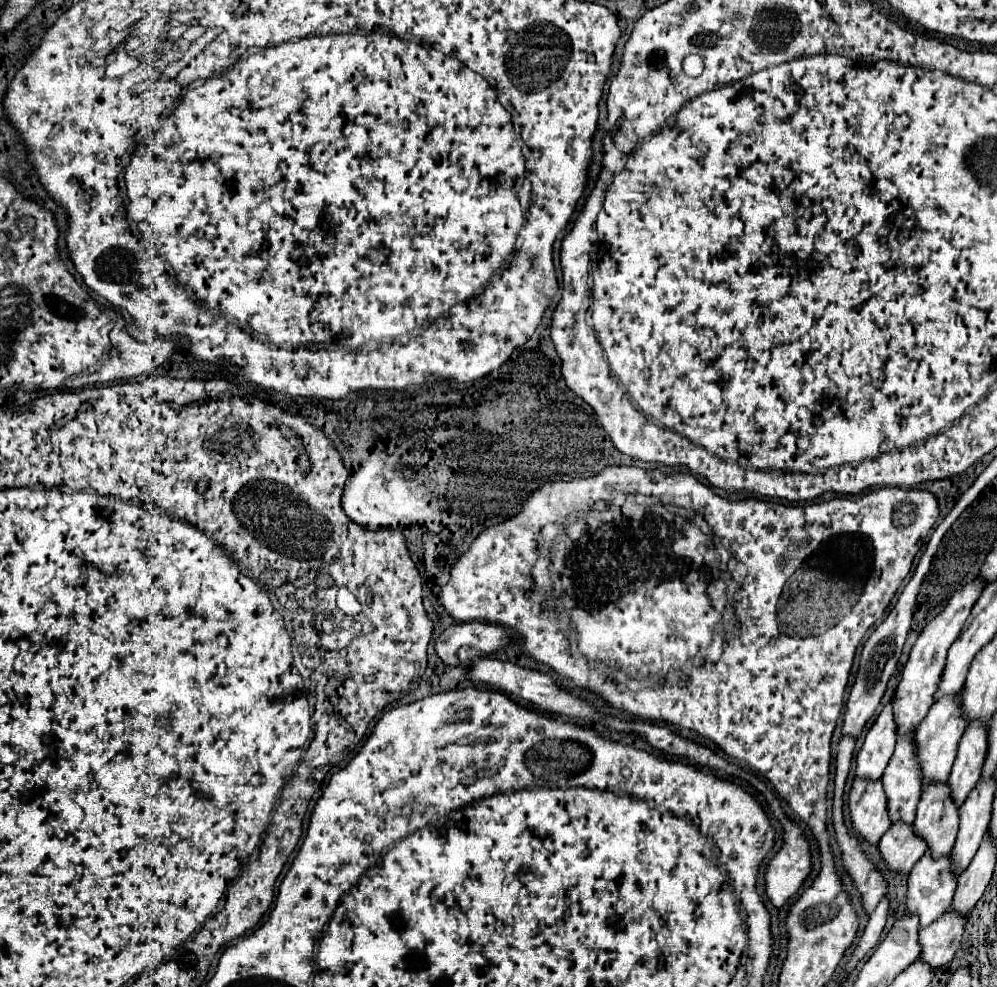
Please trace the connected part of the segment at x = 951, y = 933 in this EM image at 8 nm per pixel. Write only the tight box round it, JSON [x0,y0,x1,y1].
[921,909,967,967]

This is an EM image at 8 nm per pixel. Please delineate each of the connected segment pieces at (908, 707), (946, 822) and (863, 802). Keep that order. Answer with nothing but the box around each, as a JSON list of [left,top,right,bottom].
[[895,579,981,735],[913,783,959,857],[849,779,891,845]]

